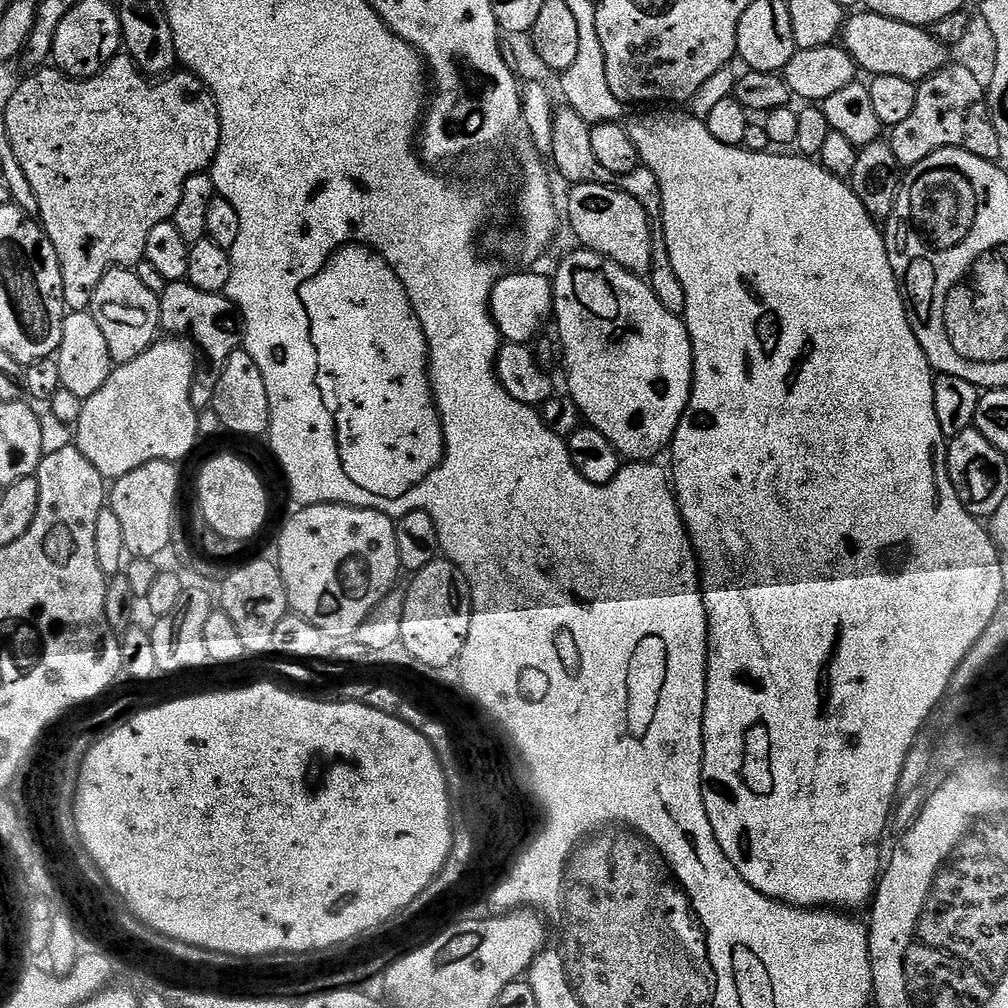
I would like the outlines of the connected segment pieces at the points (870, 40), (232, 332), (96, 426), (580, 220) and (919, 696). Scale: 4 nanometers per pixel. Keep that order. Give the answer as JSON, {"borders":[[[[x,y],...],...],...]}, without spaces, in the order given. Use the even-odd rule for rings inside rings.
{"borders":[[[[867,10],[847,17],[842,46],[854,58],[857,69],[861,73],[868,72],[869,77],[889,76],[919,82],[939,72],[950,60],[949,49],[927,27],[907,24]]],[[[173,280],[164,292],[159,293],[159,298],[161,329],[173,337],[191,342],[198,352],[200,347],[201,354],[215,366],[223,366],[226,358],[241,347],[240,311],[228,301],[227,295],[198,290],[187,280]]],[[[164,339],[138,354],[138,358],[115,365],[102,390],[84,401],[82,418],[78,418],[74,425],[75,447],[79,448],[82,454],[86,454],[86,458],[90,458],[90,466],[94,466],[94,470],[98,470],[98,474],[102,474],[105,481],[114,482],[130,474],[130,470],[146,466],[146,462],[180,462],[183,456],[191,454],[192,447],[198,443],[198,408],[192,405],[192,375],[196,372],[196,364],[192,361],[193,349],[179,339]]],[[[577,184],[571,189],[572,193],[568,196],[568,216],[566,212],[566,224],[572,227],[572,232],[581,240],[583,247],[590,252],[597,252],[606,258],[610,258],[614,262],[618,262],[618,266],[622,266],[626,270],[636,273],[638,276],[647,277],[648,272],[652,269],[652,227],[648,221],[646,210],[638,202],[638,198],[630,198],[630,194],[620,192],[611,184]]],[[[648,110],[648,111],[645,111],[645,112],[648,112],[648,113],[646,113],[646,114],[645,114],[645,116],[640,116],[640,117],[638,117],[638,118],[637,118],[637,120],[636,120],[636,121],[634,121],[634,122],[633,122],[633,124],[631,124],[631,123],[629,123],[629,124],[628,124],[628,125],[627,125],[627,129],[628,129],[628,133],[629,133],[629,134],[630,134],[630,138],[631,138],[631,139],[632,139],[632,141],[633,141],[633,142],[634,142],[634,146],[635,146],[635,147],[636,147],[636,149],[637,149],[637,150],[638,150],[638,154],[639,154],[639,155],[640,155],[640,163],[641,163],[641,165],[643,165],[643,167],[645,167],[645,168],[648,168],[648,169],[650,169],[650,170],[651,170],[651,172],[652,172],[652,173],[653,173],[653,174],[654,174],[654,178],[658,178],[658,186],[659,186],[659,187],[660,187],[660,189],[661,189],[661,190],[662,190],[662,210],[663,210],[663,211],[664,211],[664,229],[665,229],[665,230],[666,230],[666,246],[667,246],[667,247],[668,247],[668,249],[669,249],[669,250],[670,250],[670,262],[671,262],[671,263],[672,263],[672,265],[673,265],[673,266],[674,266],[674,274],[678,274],[678,282],[682,282],[682,290],[686,290],[686,310],[685,310],[685,311],[684,311],[684,314],[683,314],[683,317],[682,317],[682,319],[683,319],[683,321],[684,321],[684,325],[685,325],[685,326],[686,326],[686,327],[687,327],[687,328],[688,328],[688,333],[689,333],[689,334],[690,334],[690,338],[691,338],[691,339],[692,339],[692,393],[691,393],[691,394],[690,394],[690,402],[689,402],[689,403],[688,403],[688,405],[687,405],[687,406],[686,406],[686,410],[685,410],[685,411],[684,411],[684,417],[683,417],[683,418],[682,418],[682,419],[680,419],[680,425],[679,425],[679,426],[678,426],[678,430],[677,430],[677,431],[676,431],[676,433],[675,433],[675,434],[674,434],[674,438],[673,438],[673,439],[672,439],[672,442],[671,442],[671,445],[670,445],[670,453],[671,453],[671,452],[672,452],[672,468],[671,468],[671,467],[670,467],[670,483],[671,483],[671,485],[672,485],[672,487],[673,487],[673,489],[674,489],[674,491],[675,491],[675,494],[676,494],[676,504],[677,504],[677,506],[679,506],[679,508],[680,508],[680,516],[681,516],[681,518],[683,518],[683,520],[684,520],[684,531],[685,531],[685,532],[687,532],[687,534],[688,534],[688,536],[689,536],[689,537],[690,537],[690,539],[691,539],[691,540],[692,540],[692,549],[693,549],[693,550],[694,550],[694,551],[696,551],[696,560],[697,560],[697,562],[699,562],[699,563],[700,563],[700,579],[701,579],[701,581],[700,581],[700,591],[701,591],[701,592],[703,592],[703,593],[704,593],[704,605],[705,605],[705,606],[706,606],[706,618],[707,618],[707,619],[708,619],[708,669],[707,669],[707,670],[706,670],[706,710],[705,710],[705,711],[704,711],[704,721],[703,721],[703,722],[702,722],[702,734],[703,734],[703,735],[704,735],[704,757],[703,757],[703,758],[702,758],[702,798],[703,798],[703,799],[704,799],[704,801],[705,801],[705,802],[706,802],[706,814],[707,814],[707,815],[708,815],[708,817],[709,817],[709,818],[710,818],[710,826],[711,826],[711,827],[712,827],[712,829],[713,829],[713,830],[714,830],[714,838],[718,838],[718,846],[722,846],[722,850],[723,850],[723,851],[724,851],[724,853],[725,853],[725,854],[726,854],[726,858],[730,858],[730,862],[731,862],[731,863],[732,863],[732,864],[733,864],[733,866],[734,866],[734,867],[735,867],[735,868],[736,868],[736,869],[737,869],[737,870],[738,870],[738,874],[742,874],[742,878],[746,878],[746,882],[750,882],[750,886],[754,886],[754,890],[758,890],[758,891],[759,891],[759,892],[760,892],[760,893],[761,893],[761,894],[763,894],[763,896],[769,896],[769,898],[771,898],[771,899],[772,899],[772,900],[780,900],[780,901],[782,901],[782,902],[783,902],[783,903],[784,903],[784,904],[792,904],[792,905],[794,905],[794,907],[795,907],[795,908],[827,908],[827,909],[829,909],[829,910],[856,910],[856,909],[852,909],[852,908],[860,908],[860,907],[862,907],[862,906],[863,906],[863,904],[864,904],[864,903],[865,903],[865,904],[864,904],[864,907],[865,907],[865,905],[867,905],[867,904],[868,904],[868,903],[869,903],[869,901],[871,901],[871,900],[872,900],[872,899],[873,899],[873,896],[874,896],[874,893],[875,893],[875,890],[876,890],[876,886],[877,886],[877,883],[878,883],[878,881],[879,881],[879,879],[880,879],[880,877],[881,877],[881,875],[882,875],[882,856],[881,856],[881,860],[880,860],[880,839],[882,839],[882,838],[883,838],[883,836],[884,836],[884,831],[886,831],[886,832],[888,832],[888,831],[889,831],[889,828],[890,828],[890,821],[891,821],[891,819],[892,819],[892,817],[893,817],[893,811],[894,811],[894,805],[895,805],[895,804],[896,804],[896,803],[897,803],[897,800],[898,800],[898,793],[899,793],[899,792],[900,792],[900,775],[901,775],[901,774],[902,774],[902,770],[903,770],[903,769],[904,769],[904,763],[905,763],[905,762],[906,762],[906,758],[907,758],[907,757],[908,757],[908,751],[910,751],[910,749],[912,749],[912,747],[913,747],[913,746],[914,746],[914,745],[915,745],[915,744],[916,744],[916,743],[917,743],[917,740],[918,740],[918,737],[916,737],[916,735],[918,735],[918,734],[919,734],[919,732],[920,732],[920,727],[922,727],[922,726],[923,726],[923,724],[924,724],[924,719],[926,719],[926,718],[927,718],[927,716],[928,716],[928,715],[930,715],[930,714],[931,714],[931,712],[932,712],[932,711],[934,711],[934,710],[935,710],[935,708],[936,708],[936,703],[938,703],[938,702],[939,702],[939,700],[940,700],[940,703],[941,703],[941,701],[943,701],[943,700],[944,700],[944,699],[945,699],[945,697],[947,697],[947,695],[948,695],[948,684],[949,684],[949,683],[950,683],[950,681],[952,681],[952,675],[953,675],[953,674],[954,674],[954,670],[958,670],[958,662],[962,662],[962,658],[966,658],[966,654],[967,654],[967,653],[968,653],[968,651],[969,651],[969,650],[970,650],[970,646],[974,646],[974,642],[978,642],[978,638],[982,638],[982,634],[983,634],[983,633],[984,633],[984,631],[985,631],[985,630],[986,630],[986,626],[990,626],[990,618],[994,618],[994,614],[995,614],[995,613],[996,613],[996,611],[997,611],[997,610],[998,610],[998,606],[999,606],[999,605],[1000,605],[1000,602],[1001,602],[1001,600],[1003,600],[1003,599],[1005,599],[1005,596],[1006,596],[1006,592],[1004,592],[1004,588],[1006,588],[1006,582],[1005,582],[1005,580],[1004,580],[1004,579],[1003,579],[1003,578],[1002,578],[1002,566],[1001,566],[1001,565],[1000,565],[1000,549],[999,549],[999,548],[997,548],[997,546],[996,546],[996,541],[995,541],[995,540],[993,540],[993,539],[992,539],[992,537],[991,537],[991,535],[990,535],[990,532],[989,532],[989,529],[988,529],[988,528],[987,528],[987,527],[985,527],[985,525],[984,525],[984,528],[983,528],[983,526],[982,526],[982,525],[980,525],[980,524],[983,524],[983,523],[981,523],[981,521],[980,521],[980,520],[979,520],[979,519],[977,519],[977,517],[974,517],[974,516],[971,516],[971,515],[970,515],[970,514],[969,514],[969,513],[968,513],[968,511],[967,511],[967,510],[966,510],[966,506],[962,506],[962,502],[961,502],[961,501],[960,501],[960,499],[959,499],[959,498],[958,498],[958,494],[957,494],[957,493],[956,493],[956,491],[955,491],[955,490],[954,490],[954,486],[953,486],[953,485],[952,485],[952,483],[951,483],[951,482],[950,482],[950,474],[949,474],[949,473],[948,473],[948,440],[947,440],[947,439],[946,439],[946,438],[945,438],[945,436],[944,436],[944,435],[943,435],[943,434],[942,434],[942,426],[938,426],[938,410],[934,410],[934,369],[933,369],[933,367],[932,367],[932,363],[931,363],[931,362],[929,362],[929,360],[928,360],[928,359],[927,359],[927,358],[926,358],[926,354],[925,354],[925,353],[924,353],[924,351],[923,351],[923,350],[922,350],[922,346],[921,346],[921,345],[920,345],[920,343],[919,343],[919,342],[918,342],[918,338],[917,338],[917,337],[916,337],[916,335],[915,335],[915,334],[914,334],[914,330],[913,330],[913,329],[912,329],[912,327],[911,327],[911,326],[910,326],[910,318],[909,318],[909,317],[908,317],[908,311],[907,311],[907,310],[906,310],[906,306],[905,306],[905,305],[904,305],[904,296],[903,296],[903,294],[902,294],[902,293],[900,293],[900,284],[899,284],[899,283],[898,283],[898,281],[897,281],[897,280],[896,280],[896,275],[895,275],[895,274],[894,274],[894,266],[890,266],[890,258],[889,258],[889,257],[888,257],[888,251],[887,251],[887,250],[886,250],[886,242],[885,242],[885,241],[884,241],[884,232],[883,232],[883,231],[882,231],[882,228],[881,228],[881,225],[880,225],[880,224],[879,224],[879,223],[877,223],[877,221],[875,221],[875,220],[873,220],[873,218],[872,218],[872,216],[871,216],[871,214],[870,214],[870,213],[869,213],[869,212],[868,212],[868,211],[867,211],[867,210],[866,210],[866,206],[862,206],[862,202],[861,202],[861,201],[860,201],[860,199],[859,199],[859,198],[858,198],[858,194],[854,194],[854,190],[853,190],[853,189],[852,189],[852,186],[851,186],[851,183],[849,183],[849,181],[848,181],[848,180],[847,180],[847,179],[844,179],[844,178],[841,178],[841,177],[838,177],[838,176],[835,176],[835,175],[834,175],[834,174],[830,174],[830,173],[829,173],[829,172],[828,172],[828,171],[827,171],[827,170],[826,170],[826,169],[824,169],[824,167],[822,167],[822,166],[821,166],[821,164],[820,164],[820,163],[818,163],[818,162],[817,162],[817,161],[816,161],[816,160],[815,160],[815,159],[812,159],[812,158],[809,158],[809,157],[806,157],[806,156],[802,156],[802,155],[799,155],[799,154],[781,154],[781,153],[780,153],[780,152],[779,152],[779,151],[776,151],[776,150],[769,150],[769,151],[766,151],[766,152],[749,152],[749,151],[748,151],[748,149],[747,149],[747,148],[745,148],[745,147],[743,147],[743,146],[733,146],[733,145],[731,145],[731,144],[723,144],[723,143],[722,143],[722,142],[718,142],[718,138],[714,138],[714,134],[710,134],[710,130],[709,130],[709,129],[708,129],[708,126],[707,126],[707,123],[705,123],[705,121],[703,121],[703,120],[700,120],[700,119],[698,119],[698,117],[697,117],[697,116],[694,116],[694,115],[691,115],[691,114],[689,114],[689,113],[688,113],[688,112],[687,112],[687,111],[684,111],[684,110]]]]}

